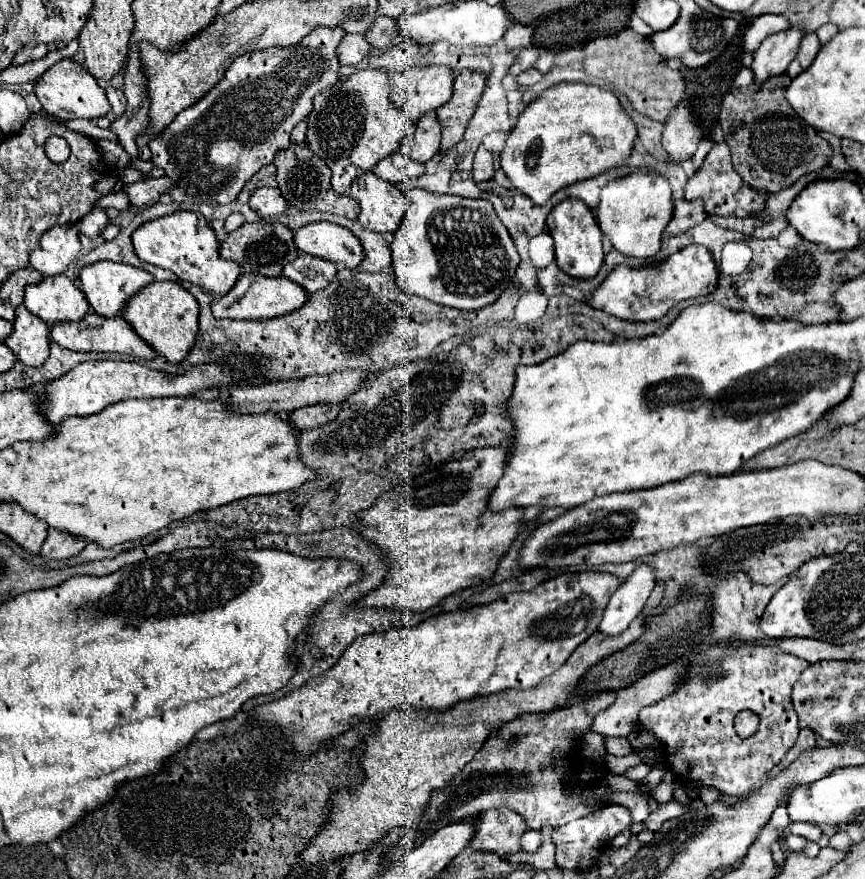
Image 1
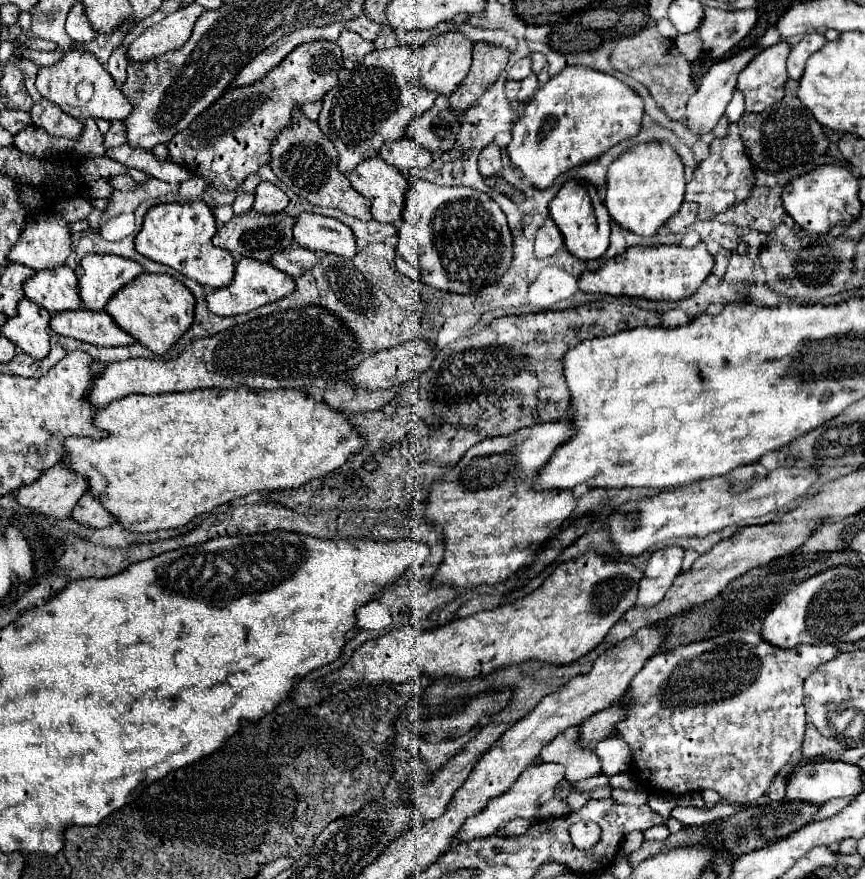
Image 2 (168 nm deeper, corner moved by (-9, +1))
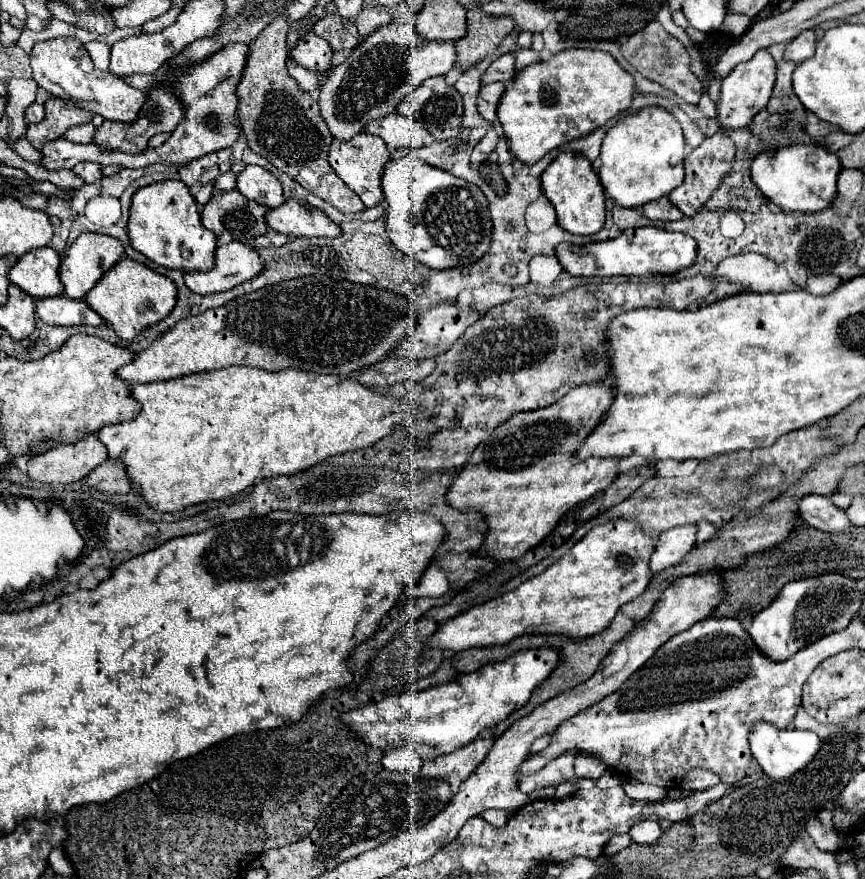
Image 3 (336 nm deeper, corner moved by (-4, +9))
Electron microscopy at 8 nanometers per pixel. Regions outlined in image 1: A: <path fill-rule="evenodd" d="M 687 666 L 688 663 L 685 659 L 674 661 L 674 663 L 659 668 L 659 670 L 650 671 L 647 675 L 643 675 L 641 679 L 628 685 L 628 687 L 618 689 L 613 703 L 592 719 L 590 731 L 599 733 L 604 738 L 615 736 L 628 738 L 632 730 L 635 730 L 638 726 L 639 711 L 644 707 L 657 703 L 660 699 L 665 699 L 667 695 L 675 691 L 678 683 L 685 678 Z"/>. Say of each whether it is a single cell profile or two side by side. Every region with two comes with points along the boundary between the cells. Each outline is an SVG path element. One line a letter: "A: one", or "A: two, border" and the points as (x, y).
A: one

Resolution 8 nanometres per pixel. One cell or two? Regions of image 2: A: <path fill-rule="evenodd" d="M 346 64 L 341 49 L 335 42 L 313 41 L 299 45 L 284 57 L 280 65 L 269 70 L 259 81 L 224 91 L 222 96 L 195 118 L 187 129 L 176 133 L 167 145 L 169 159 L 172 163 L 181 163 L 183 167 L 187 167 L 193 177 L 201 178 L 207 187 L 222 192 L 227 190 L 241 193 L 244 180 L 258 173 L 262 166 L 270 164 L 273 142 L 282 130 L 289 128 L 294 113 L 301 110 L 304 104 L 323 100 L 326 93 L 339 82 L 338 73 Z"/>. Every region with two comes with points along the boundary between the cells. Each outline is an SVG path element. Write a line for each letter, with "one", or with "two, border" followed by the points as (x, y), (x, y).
A: one

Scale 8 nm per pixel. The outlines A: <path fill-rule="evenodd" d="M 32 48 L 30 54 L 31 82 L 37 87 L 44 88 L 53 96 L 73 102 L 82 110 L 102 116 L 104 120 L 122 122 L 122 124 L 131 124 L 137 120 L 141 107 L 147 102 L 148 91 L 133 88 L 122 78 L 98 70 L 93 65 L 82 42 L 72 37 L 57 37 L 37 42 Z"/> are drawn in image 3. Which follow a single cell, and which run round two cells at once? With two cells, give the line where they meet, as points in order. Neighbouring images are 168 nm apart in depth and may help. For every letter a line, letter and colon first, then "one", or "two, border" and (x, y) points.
A: one

